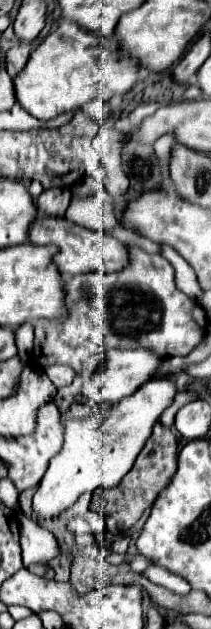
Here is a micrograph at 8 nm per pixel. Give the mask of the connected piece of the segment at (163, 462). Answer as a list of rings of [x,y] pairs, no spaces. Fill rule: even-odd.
[[[156,422],[150,438],[146,440],[142,452],[138,454],[132,470],[122,478],[122,482],[108,490],[94,490],[90,510],[100,514],[106,522],[106,530],[110,534],[118,534],[122,530],[128,530],[134,526],[146,510],[152,508],[152,504],[158,500],[160,492],[168,488],[174,472],[176,472],[176,456],[178,456],[178,444],[170,428],[162,426],[162,422]]]

